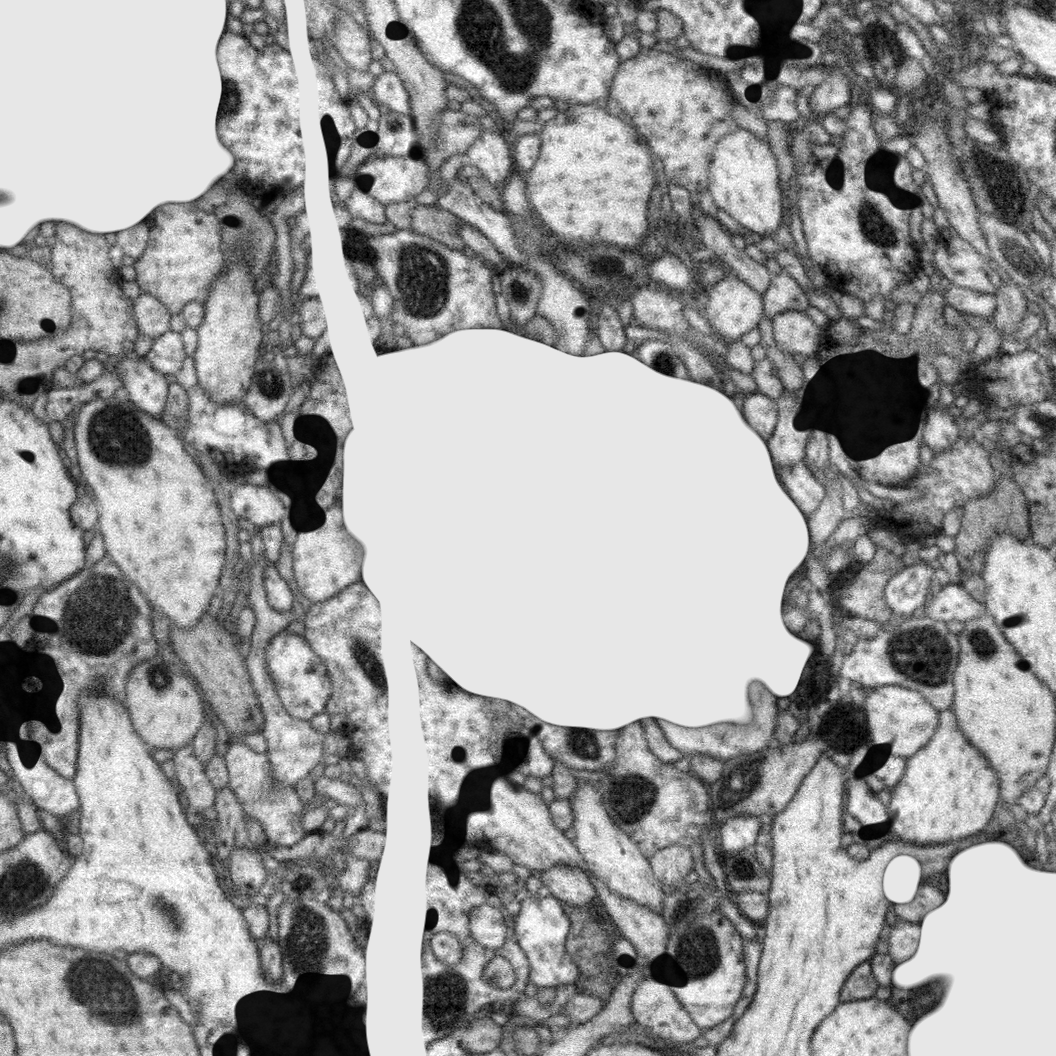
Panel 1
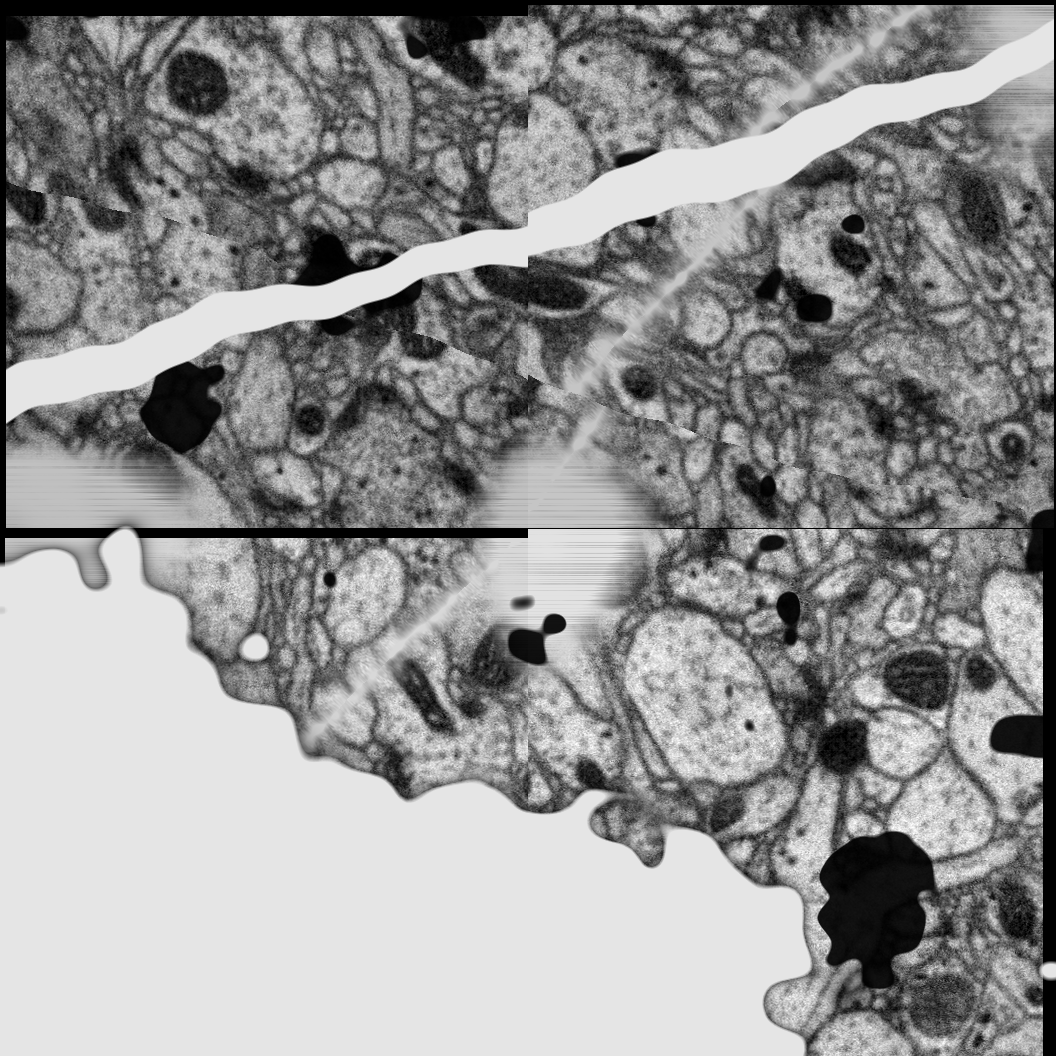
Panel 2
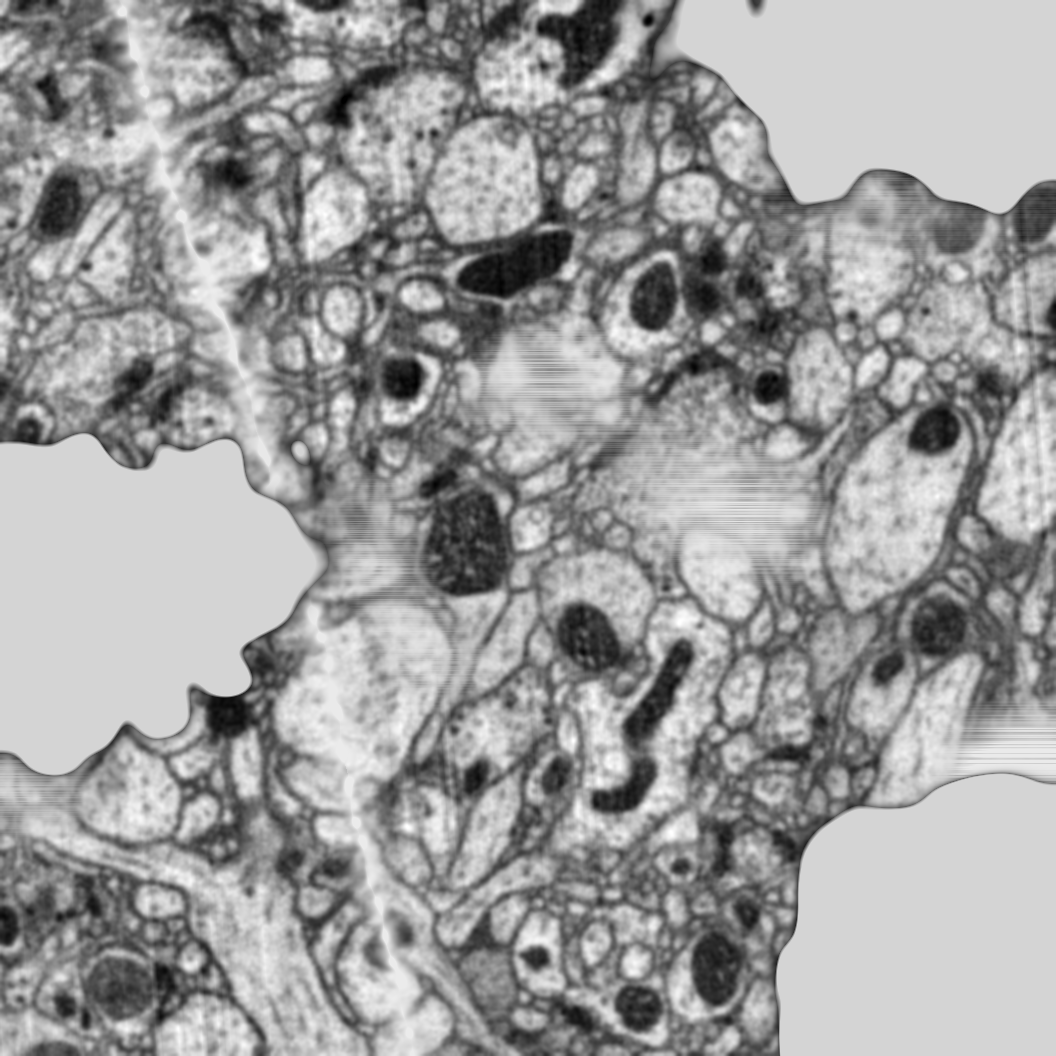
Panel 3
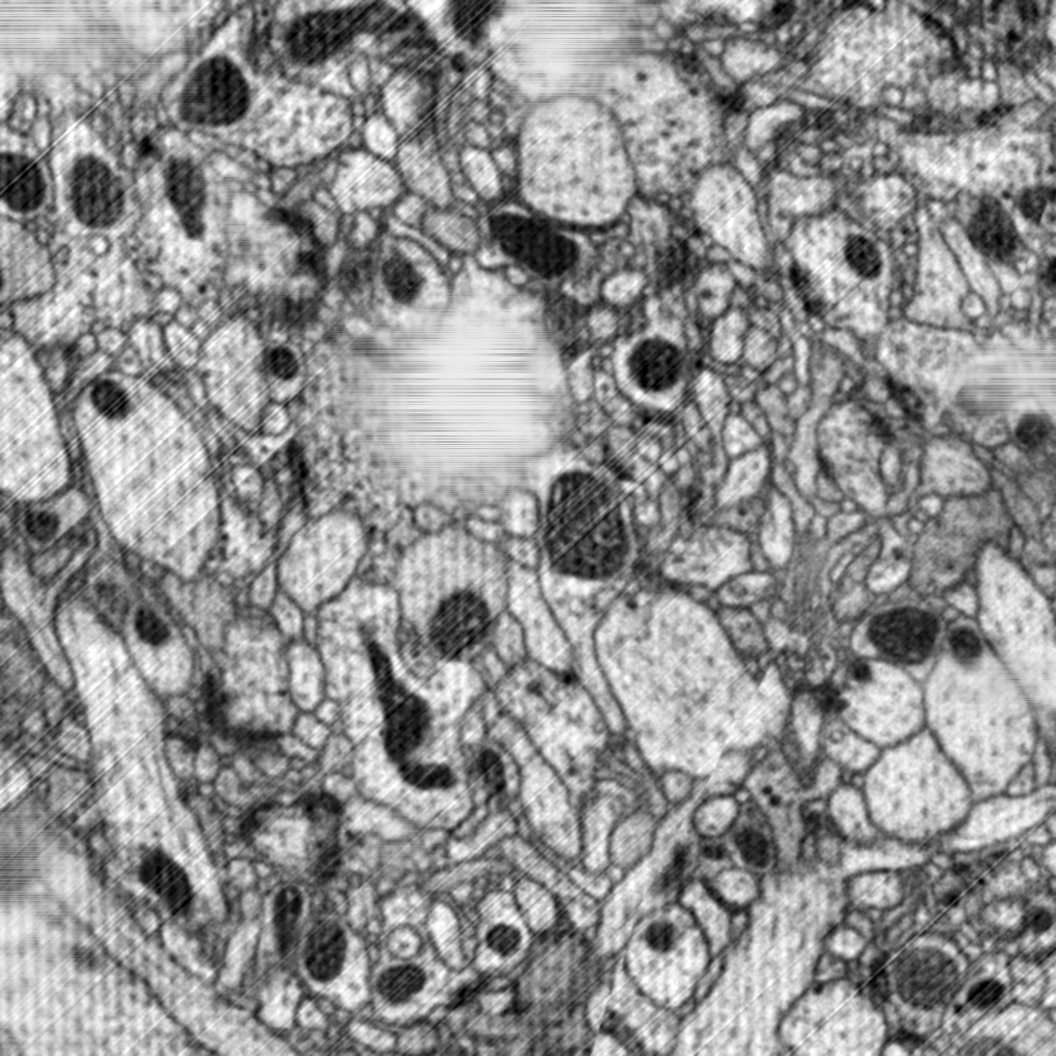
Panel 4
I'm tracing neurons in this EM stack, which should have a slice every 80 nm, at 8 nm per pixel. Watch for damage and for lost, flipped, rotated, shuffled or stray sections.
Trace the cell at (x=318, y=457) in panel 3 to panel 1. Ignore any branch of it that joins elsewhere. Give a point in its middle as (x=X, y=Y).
(x=760, y=412)

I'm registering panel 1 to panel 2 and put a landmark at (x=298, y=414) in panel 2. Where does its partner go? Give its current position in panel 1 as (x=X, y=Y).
(x=261, y=375)

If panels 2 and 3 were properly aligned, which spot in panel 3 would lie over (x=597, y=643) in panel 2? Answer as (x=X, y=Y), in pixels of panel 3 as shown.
(x=479, y=629)

